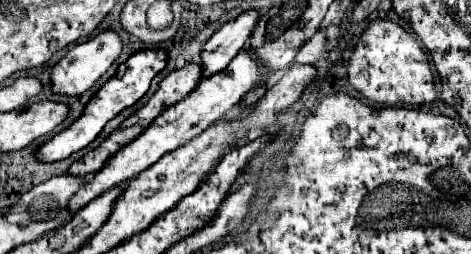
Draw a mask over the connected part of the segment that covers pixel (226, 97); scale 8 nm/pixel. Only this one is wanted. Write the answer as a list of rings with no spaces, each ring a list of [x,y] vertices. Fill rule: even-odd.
[[[247,49],[239,51],[237,57],[223,71],[219,71],[211,77],[203,77],[199,81],[199,85],[185,99],[181,99],[179,103],[175,103],[167,111],[163,111],[151,123],[151,127],[147,127],[147,131],[143,131],[135,141],[131,141],[127,147],[123,147],[123,151],[117,151],[117,155],[111,157],[111,161],[93,179],[89,179],[85,183],[85,187],[81,187],[81,191],[77,191],[71,197],[69,209],[75,213],[77,209],[85,207],[91,199],[95,199],[101,193],[105,193],[107,189],[111,189],[113,185],[119,185],[119,183],[139,175],[141,171],[151,167],[157,159],[161,159],[165,153],[191,141],[195,135],[205,131],[211,123],[221,119],[231,107],[235,107],[247,91],[255,89],[261,83],[261,79],[263,79],[263,67],[259,67],[259,63],[255,63],[255,59],[251,59],[251,55],[247,55]]]

